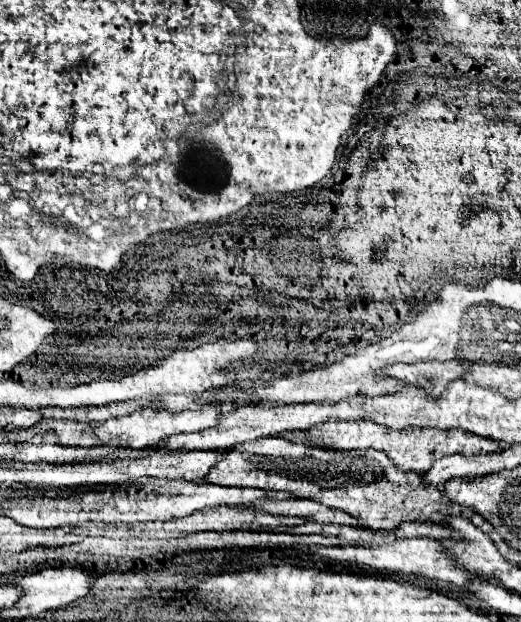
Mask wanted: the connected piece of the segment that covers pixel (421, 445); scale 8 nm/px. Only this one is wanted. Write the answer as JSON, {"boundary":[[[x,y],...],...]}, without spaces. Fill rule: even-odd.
{"boundary":[[[325,421],[321,425],[317,425],[315,429],[307,429],[305,439],[313,445],[323,445],[329,449],[339,449],[339,451],[347,451],[347,449],[379,449],[379,451],[387,451],[387,457],[403,471],[417,471],[417,473],[425,473],[435,459],[445,457],[445,455],[455,455],[455,453],[463,453],[463,455],[479,455],[479,453],[491,453],[491,451],[499,451],[497,443],[491,439],[483,439],[477,437],[473,433],[467,433],[463,429],[449,429],[449,431],[441,431],[441,429],[419,429],[419,427],[411,427],[411,429],[389,429],[383,425],[377,425],[373,421]]]}

